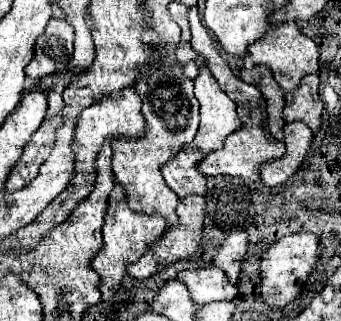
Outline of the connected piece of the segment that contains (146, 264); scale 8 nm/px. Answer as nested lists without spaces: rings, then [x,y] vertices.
[[[190,194],[186,196],[184,200],[180,200],[178,208],[176,208],[176,214],[178,214],[178,222],[176,224],[168,224],[166,230],[164,230],[164,236],[150,246],[150,250],[140,256],[138,262],[132,262],[132,264],[126,264],[126,270],[132,278],[148,278],[156,272],[160,272],[162,268],[170,266],[172,262],[176,260],[182,260],[182,258],[190,258],[196,254],[198,250],[198,244],[200,244],[200,238],[202,238],[202,224],[204,224],[204,210],[206,210],[206,202],[202,196],[196,196],[196,194]]]

